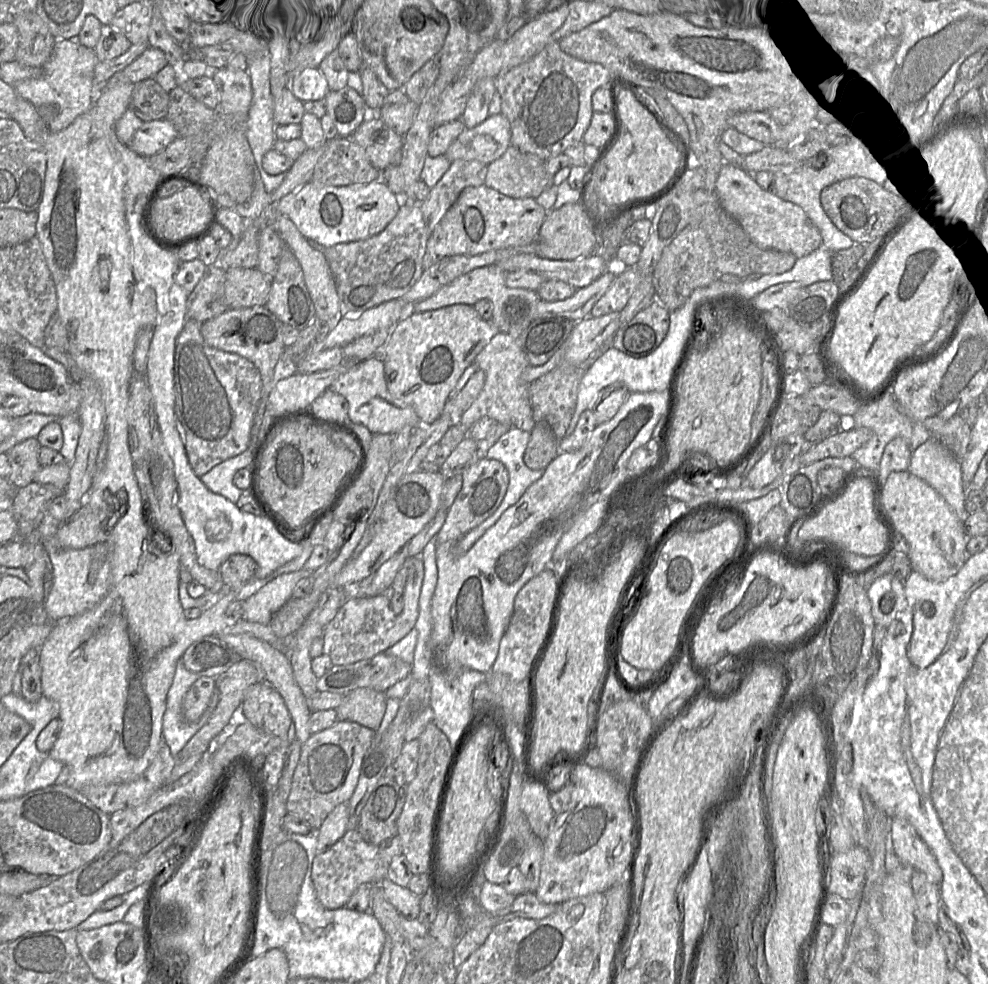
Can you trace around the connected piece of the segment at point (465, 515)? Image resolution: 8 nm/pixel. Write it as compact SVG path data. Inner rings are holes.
M487 457L472 461L462 472L463 483L453 504L447 511L446 519L436 535L436 543L458 541L490 517L501 504L509 483L509 474L498 460Z

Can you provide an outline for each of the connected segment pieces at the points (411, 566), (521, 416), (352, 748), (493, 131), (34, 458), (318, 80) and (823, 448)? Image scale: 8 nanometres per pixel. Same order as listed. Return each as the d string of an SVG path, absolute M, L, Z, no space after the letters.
M421 555L407 557L407 580L402 593L403 610L395 615L386 595L348 597L323 631L323 654L330 657L333 665L352 664L369 659L397 643L414 627L418 617L418 600L423 582L424 568Z
M496 332L489 343L476 356L474 364L477 365L478 369L484 371L485 382L478 397L462 414L459 424L461 424L469 434L469 430L478 420L483 417L490 417L497 423L510 425L510 427L516 427L531 433L535 426L535 419L529 399L530 383L526 383L522 380L522 373L529 363L523 351L517 344L516 338L504 332Z
M341 720L312 734L302 745L287 801L288 813L304 818L309 822L311 832L318 832L335 807L350 800L359 780L364 755L375 734L374 730L358 723Z
M503 114L488 116L482 123L465 128L444 154L454 160L477 160L486 165L501 157L511 145L511 128Z
M27 438L6 452L11 467L7 478L15 488L23 488L34 481L41 468L39 448L40 444L36 438Z
M306 66L288 75L287 86L302 102L325 99L328 83L318 67Z
M851 428L837 432L816 443L800 455L801 465L809 465L827 457L846 457L862 447L872 437L868 428Z

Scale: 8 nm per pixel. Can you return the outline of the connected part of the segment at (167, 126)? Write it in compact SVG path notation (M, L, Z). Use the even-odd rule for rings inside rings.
M169 118L146 121L135 132L130 148L149 158L168 147L178 137L178 131Z

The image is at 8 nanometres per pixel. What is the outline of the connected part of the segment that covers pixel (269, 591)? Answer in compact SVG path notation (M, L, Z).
M302 569L281 574L269 581L245 601L242 619L269 624L272 616L292 598L292 591L297 582L307 575L309 573Z

